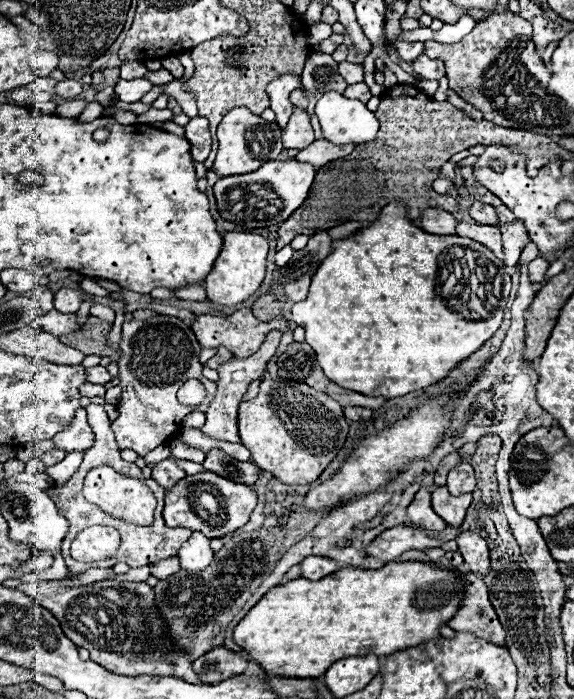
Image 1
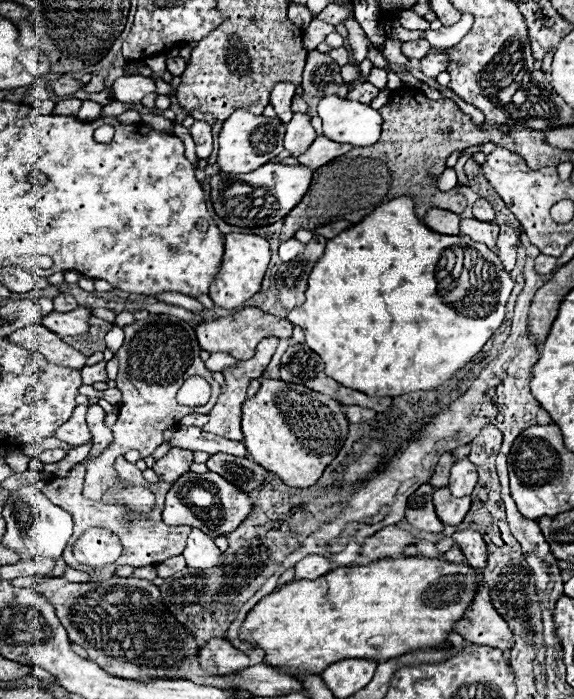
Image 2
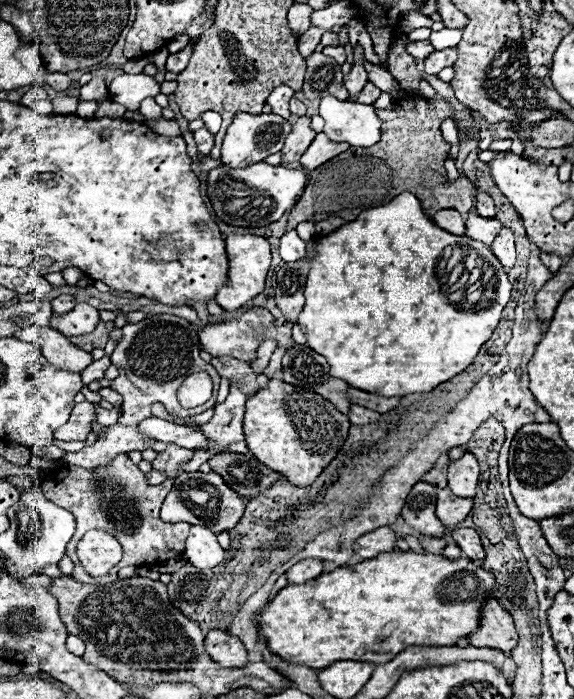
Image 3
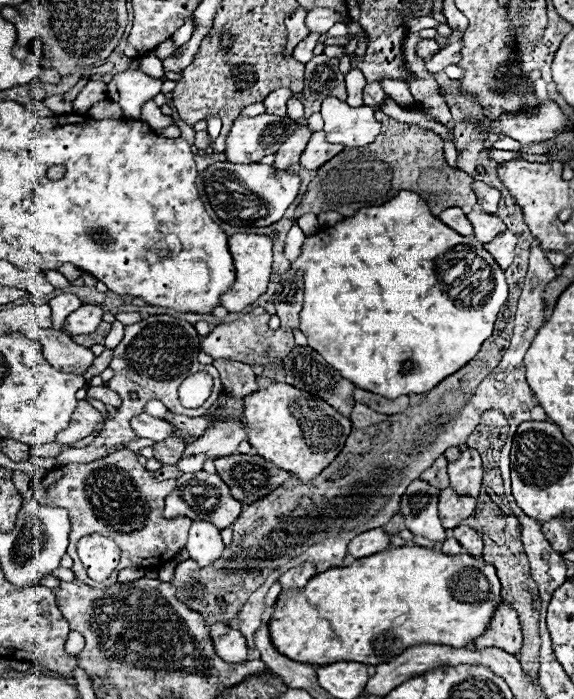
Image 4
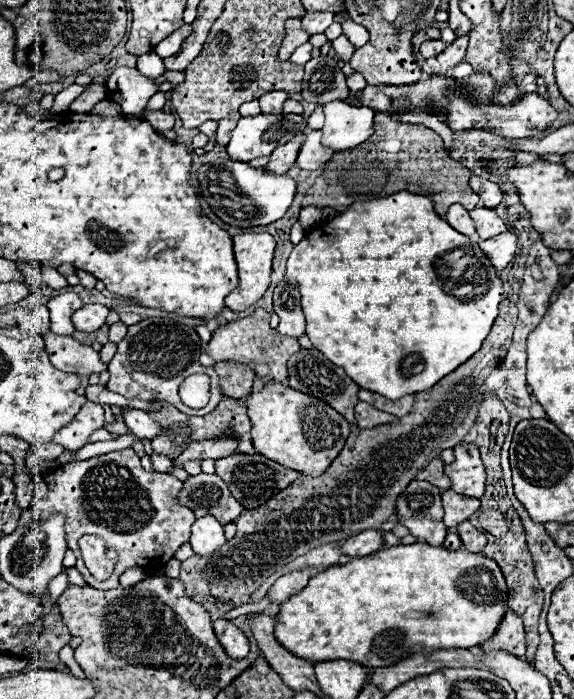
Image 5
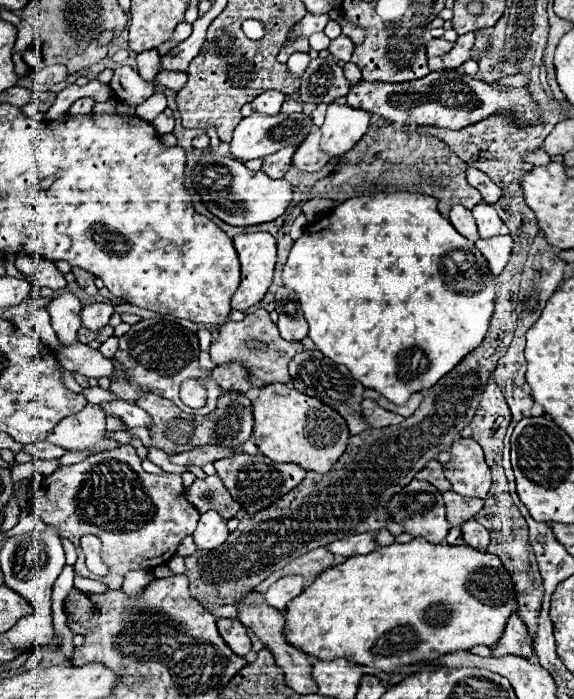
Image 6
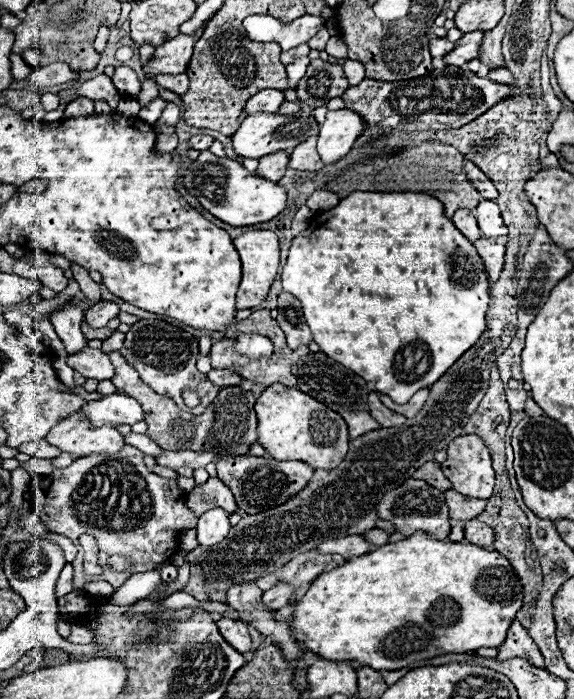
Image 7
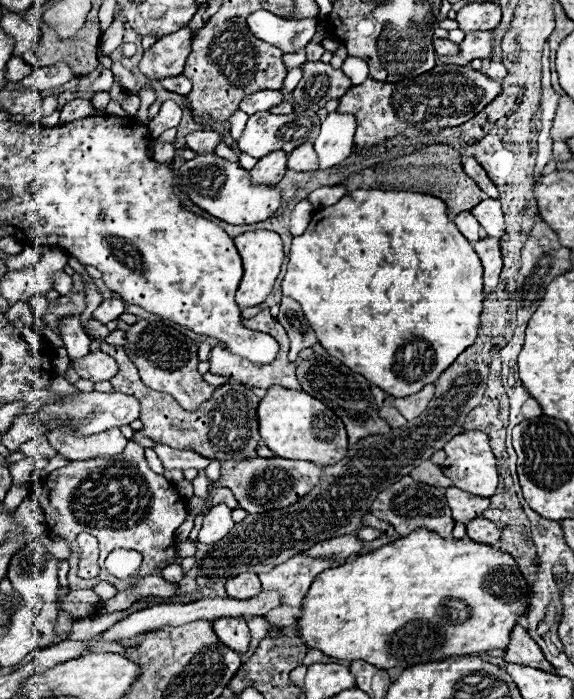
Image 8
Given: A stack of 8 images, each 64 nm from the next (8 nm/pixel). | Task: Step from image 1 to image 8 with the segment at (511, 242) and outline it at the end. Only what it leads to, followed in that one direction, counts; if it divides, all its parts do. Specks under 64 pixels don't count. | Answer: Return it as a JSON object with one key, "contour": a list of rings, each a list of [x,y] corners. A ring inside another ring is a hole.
{"contour":[[[484,238],[484,240],[478,240],[478,244],[474,244],[474,250],[480,256],[484,266],[484,294],[490,294],[498,284],[498,276],[502,272],[500,248],[502,248],[500,240],[494,240],[494,238]]]}

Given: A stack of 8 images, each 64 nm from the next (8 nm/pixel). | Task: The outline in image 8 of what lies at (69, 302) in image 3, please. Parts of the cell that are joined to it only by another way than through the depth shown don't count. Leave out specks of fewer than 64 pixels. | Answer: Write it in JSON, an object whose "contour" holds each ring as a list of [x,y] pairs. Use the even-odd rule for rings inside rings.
{"contour":[[[66,316],[58,322],[60,328],[60,336],[64,340],[64,348],[68,350],[70,358],[78,358],[78,356],[86,356],[86,352],[90,352],[90,338],[88,334],[82,330],[80,326],[80,316]]]}

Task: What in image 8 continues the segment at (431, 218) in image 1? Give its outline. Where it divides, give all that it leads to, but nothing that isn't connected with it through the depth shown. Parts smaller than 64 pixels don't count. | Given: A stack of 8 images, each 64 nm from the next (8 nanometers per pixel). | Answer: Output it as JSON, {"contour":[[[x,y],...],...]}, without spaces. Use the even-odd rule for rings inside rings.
{"contour":[[[466,210],[466,212],[460,212],[460,214],[454,218],[454,224],[458,226],[458,230],[460,230],[470,242],[480,240],[480,234],[478,234],[480,224],[478,224],[478,220],[476,220],[468,210]]]}

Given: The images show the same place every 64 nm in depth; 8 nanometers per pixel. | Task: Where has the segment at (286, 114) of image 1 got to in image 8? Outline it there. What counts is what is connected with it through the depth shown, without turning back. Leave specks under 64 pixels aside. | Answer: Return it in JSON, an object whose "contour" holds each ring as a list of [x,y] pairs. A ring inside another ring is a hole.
{"contour":[[[260,90],[260,92],[254,92],[250,96],[246,96],[240,104],[240,110],[250,114],[250,112],[264,112],[264,110],[270,110],[274,106],[278,106],[282,102],[282,94],[280,90]]]}

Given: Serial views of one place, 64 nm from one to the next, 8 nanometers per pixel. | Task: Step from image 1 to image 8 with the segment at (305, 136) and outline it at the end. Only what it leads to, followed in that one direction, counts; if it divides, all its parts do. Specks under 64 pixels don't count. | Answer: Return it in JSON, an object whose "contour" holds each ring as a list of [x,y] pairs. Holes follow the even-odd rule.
{"contour":[[[270,152],[268,156],[262,156],[258,164],[250,170],[250,176],[254,184],[278,184],[286,172],[288,154],[286,152]]]}

